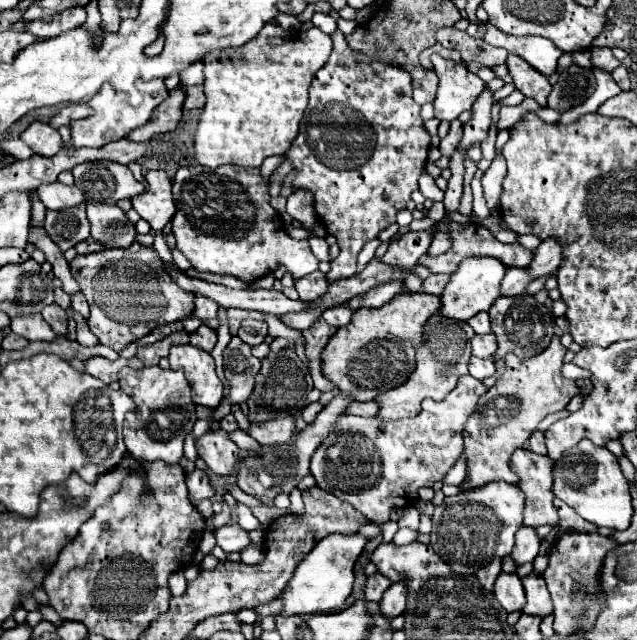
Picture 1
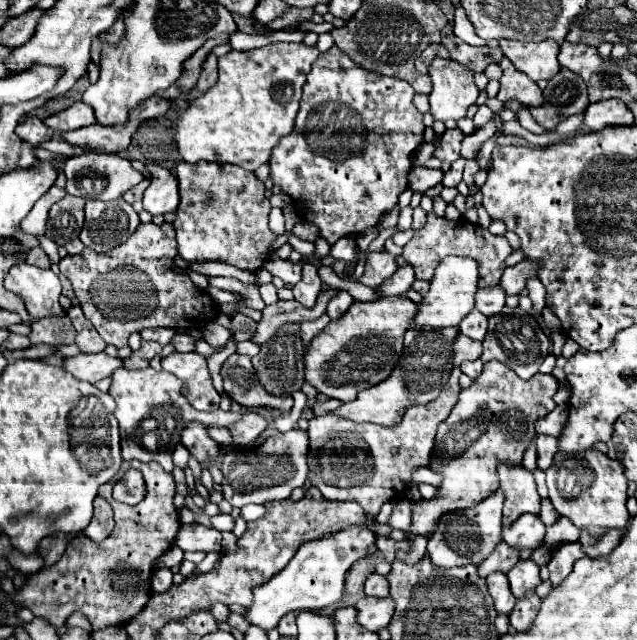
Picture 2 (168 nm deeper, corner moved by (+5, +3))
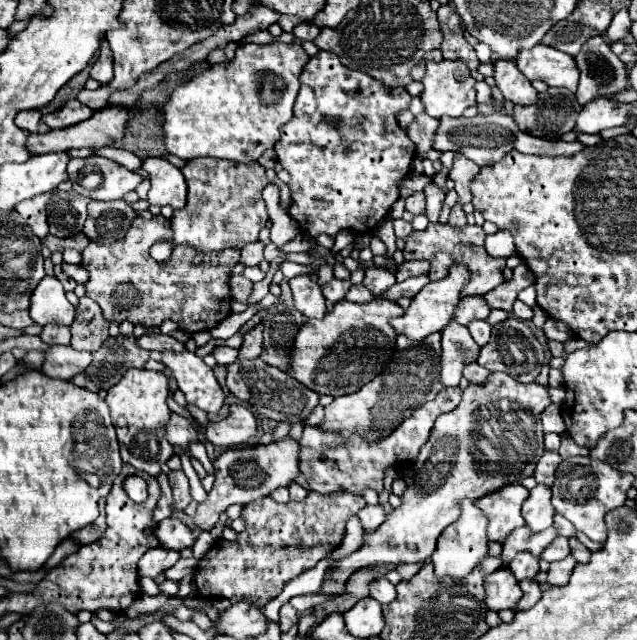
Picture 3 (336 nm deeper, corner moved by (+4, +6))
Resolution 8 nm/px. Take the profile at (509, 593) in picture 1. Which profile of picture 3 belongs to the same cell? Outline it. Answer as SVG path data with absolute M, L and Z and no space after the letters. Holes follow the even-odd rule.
M498 568L496 572L492 572L486 582L486 604L490 610L506 610L506 608L514 608L516 602L522 598L522 590L518 588L516 578L510 574L508 568Z

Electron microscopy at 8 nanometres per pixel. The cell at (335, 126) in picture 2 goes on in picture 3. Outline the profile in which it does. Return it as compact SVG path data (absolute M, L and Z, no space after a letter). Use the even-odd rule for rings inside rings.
M324 50L308 62L306 70L302 70L300 84L294 118L282 126L280 140L274 146L278 162L290 174L288 186L294 200L290 216L300 224L300 228L306 226L306 232L312 238L320 234L336 236L346 228L360 234L370 232L388 216L392 204L400 198L398 184L408 174L416 156L414 142L396 120L398 112L410 108L412 98L402 86L390 88L364 72L354 72L342 66L336 54Z

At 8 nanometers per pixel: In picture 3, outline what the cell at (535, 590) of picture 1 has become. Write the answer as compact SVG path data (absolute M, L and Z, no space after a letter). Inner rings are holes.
M518 552L514 556L514 560L510 562L508 570L516 576L516 580L532 580L536 574L538 574L538 558L532 556L532 554L526 554L526 552Z

